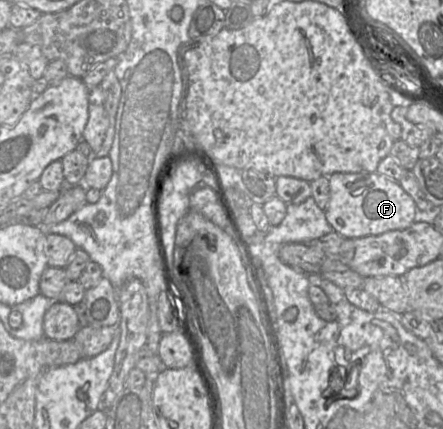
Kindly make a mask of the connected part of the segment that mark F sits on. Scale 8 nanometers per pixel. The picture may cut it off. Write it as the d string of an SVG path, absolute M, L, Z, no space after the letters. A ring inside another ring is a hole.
M378 172L334 173L328 179L329 201L325 216L333 230L345 239L405 229L420 217L415 201L399 182Z

